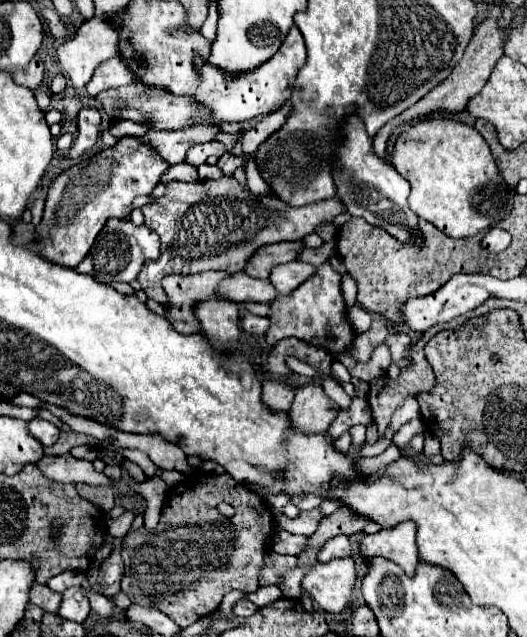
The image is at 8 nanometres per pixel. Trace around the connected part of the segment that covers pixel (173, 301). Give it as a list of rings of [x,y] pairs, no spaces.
[[[200,272],[194,276],[170,274],[162,280],[162,288],[168,296],[166,320],[180,334],[196,334],[202,332],[198,318],[194,316],[194,302],[214,298],[214,290],[226,272]]]

